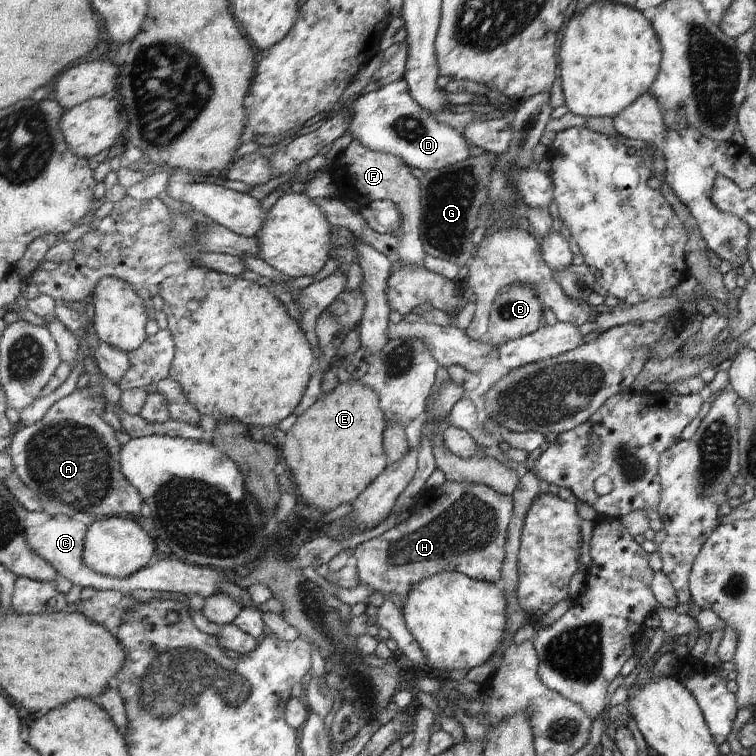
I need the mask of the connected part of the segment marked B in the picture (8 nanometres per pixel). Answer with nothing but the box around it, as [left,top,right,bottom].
[486,284,546,349]

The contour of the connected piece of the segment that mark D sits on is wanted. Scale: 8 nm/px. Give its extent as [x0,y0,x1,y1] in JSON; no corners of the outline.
[349,78,485,173]

